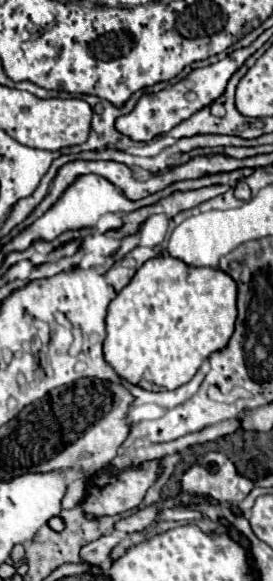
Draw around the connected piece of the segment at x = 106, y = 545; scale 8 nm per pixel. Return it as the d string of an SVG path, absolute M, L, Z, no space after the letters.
M104 534L100 536L96 542L90 542L86 544L82 550L80 550L80 556L88 562L88 564L102 564L108 560L112 548L120 542L120 536L118 534Z

